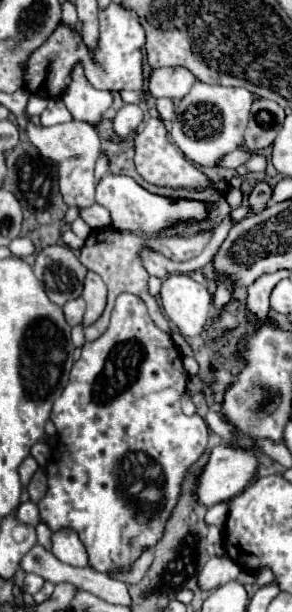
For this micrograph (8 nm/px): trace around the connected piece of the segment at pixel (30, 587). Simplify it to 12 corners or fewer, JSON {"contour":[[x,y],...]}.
{"contour":[[27,574],[23,590],[29,594],[39,592],[43,578],[37,574]]}

